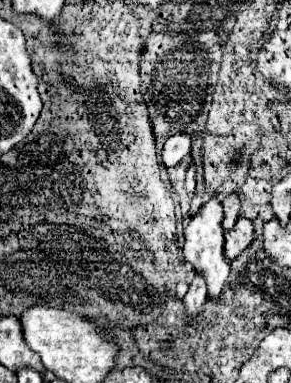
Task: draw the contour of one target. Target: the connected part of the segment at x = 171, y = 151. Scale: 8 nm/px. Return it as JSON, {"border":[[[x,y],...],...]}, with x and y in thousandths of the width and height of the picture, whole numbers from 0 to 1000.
{"border":[[[632,347],[591,352],[591,358],[577,358],[570,373],[564,373],[557,420],[564,420],[564,431],[584,441],[584,436],[605,436],[646,399],[653,399],[653,358],[632,352]]]}

